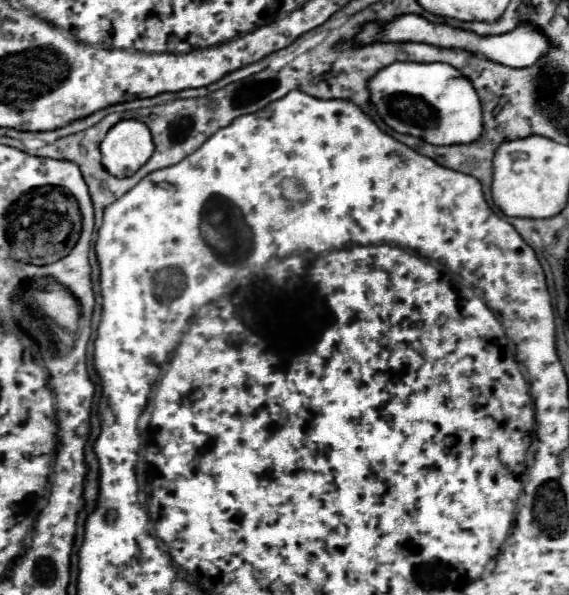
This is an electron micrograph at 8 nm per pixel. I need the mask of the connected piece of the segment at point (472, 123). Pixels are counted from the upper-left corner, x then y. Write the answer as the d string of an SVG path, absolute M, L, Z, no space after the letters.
M393 62L381 68L367 82L371 104L383 122L399 134L423 138L435 146L469 144L483 132L481 102L471 82L453 66L433 62Z

